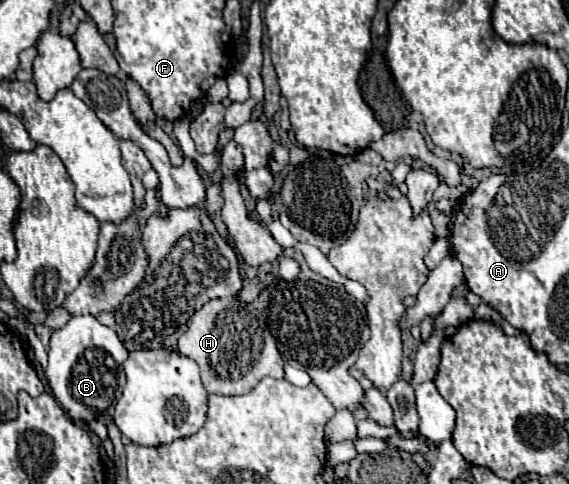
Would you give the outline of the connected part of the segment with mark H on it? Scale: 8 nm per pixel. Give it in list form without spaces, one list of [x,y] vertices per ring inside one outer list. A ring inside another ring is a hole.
[[[214,299],[208,301],[200,311],[196,311],[188,323],[188,331],[178,339],[178,351],[180,355],[190,357],[198,363],[206,391],[216,395],[244,395],[252,391],[254,385],[266,375],[274,379],[284,377],[284,369],[282,369],[284,359],[276,349],[270,329],[266,327],[266,319],[254,305],[240,303],[238,299]]]

